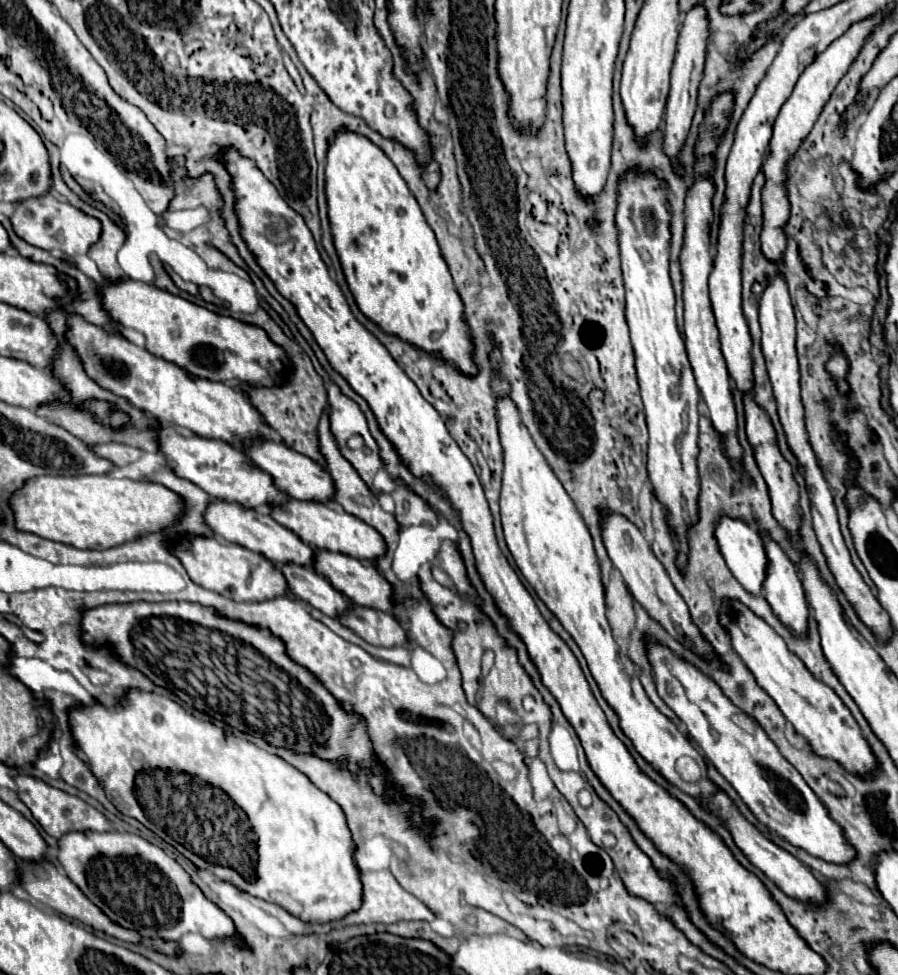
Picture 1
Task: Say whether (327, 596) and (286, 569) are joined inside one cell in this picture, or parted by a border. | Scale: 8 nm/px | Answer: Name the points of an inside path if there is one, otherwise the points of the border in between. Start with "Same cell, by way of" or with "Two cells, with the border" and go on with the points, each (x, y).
Same cell, by way of (312, 579)

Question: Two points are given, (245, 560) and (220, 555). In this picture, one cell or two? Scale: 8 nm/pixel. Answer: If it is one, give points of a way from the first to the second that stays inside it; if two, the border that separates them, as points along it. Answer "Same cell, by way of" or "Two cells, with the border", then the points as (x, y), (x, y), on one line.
Same cell, by way of (233, 561)

